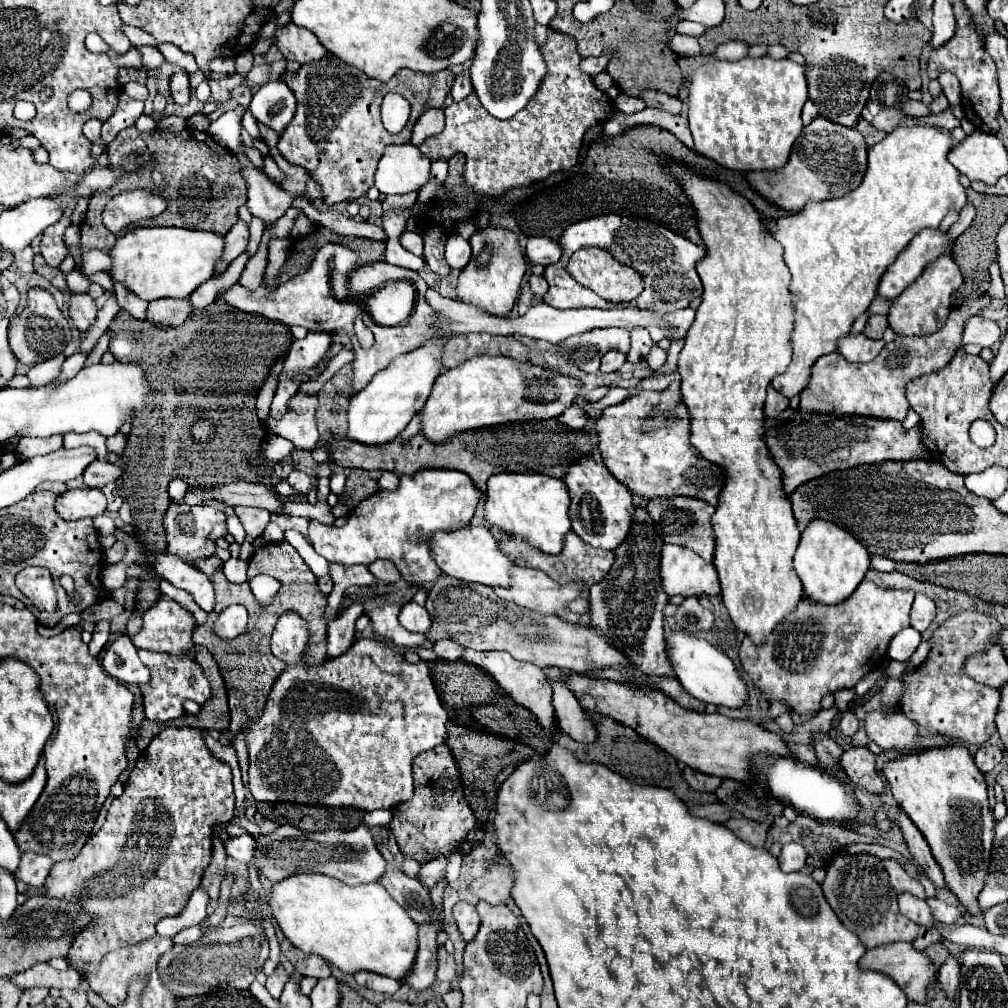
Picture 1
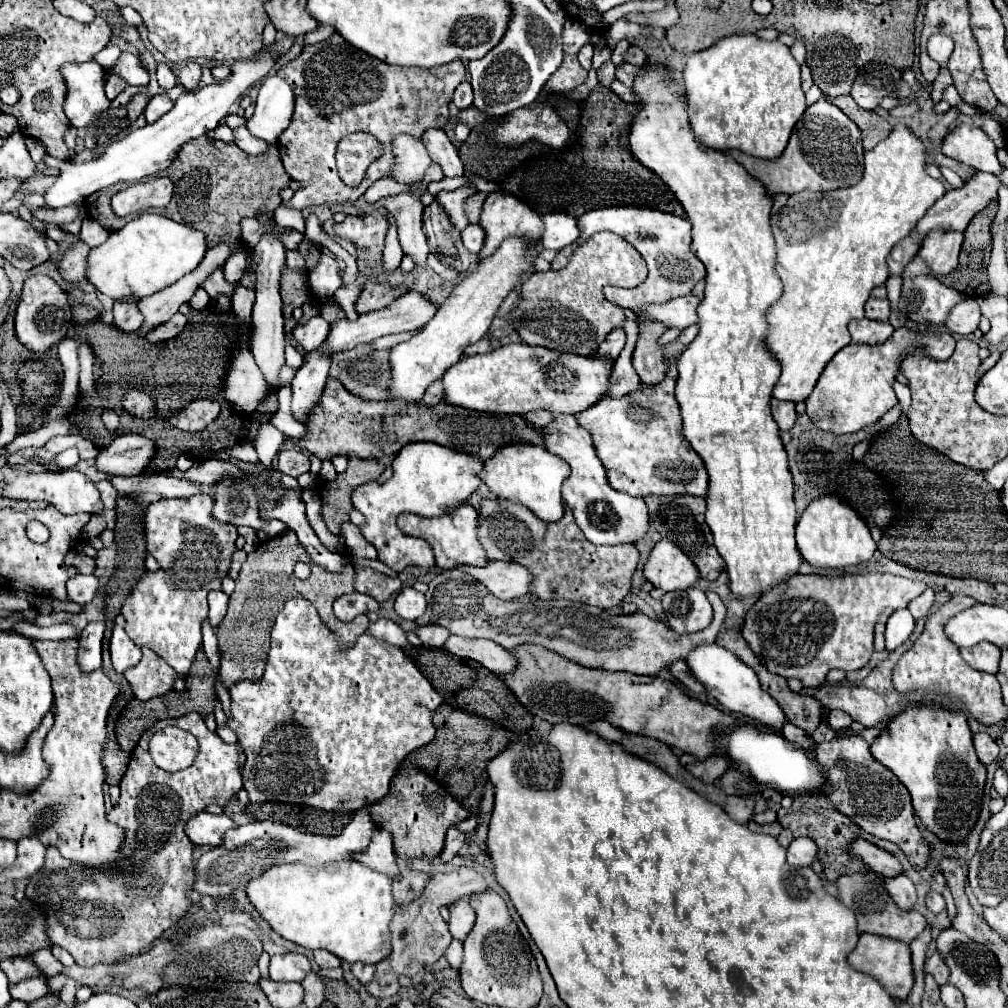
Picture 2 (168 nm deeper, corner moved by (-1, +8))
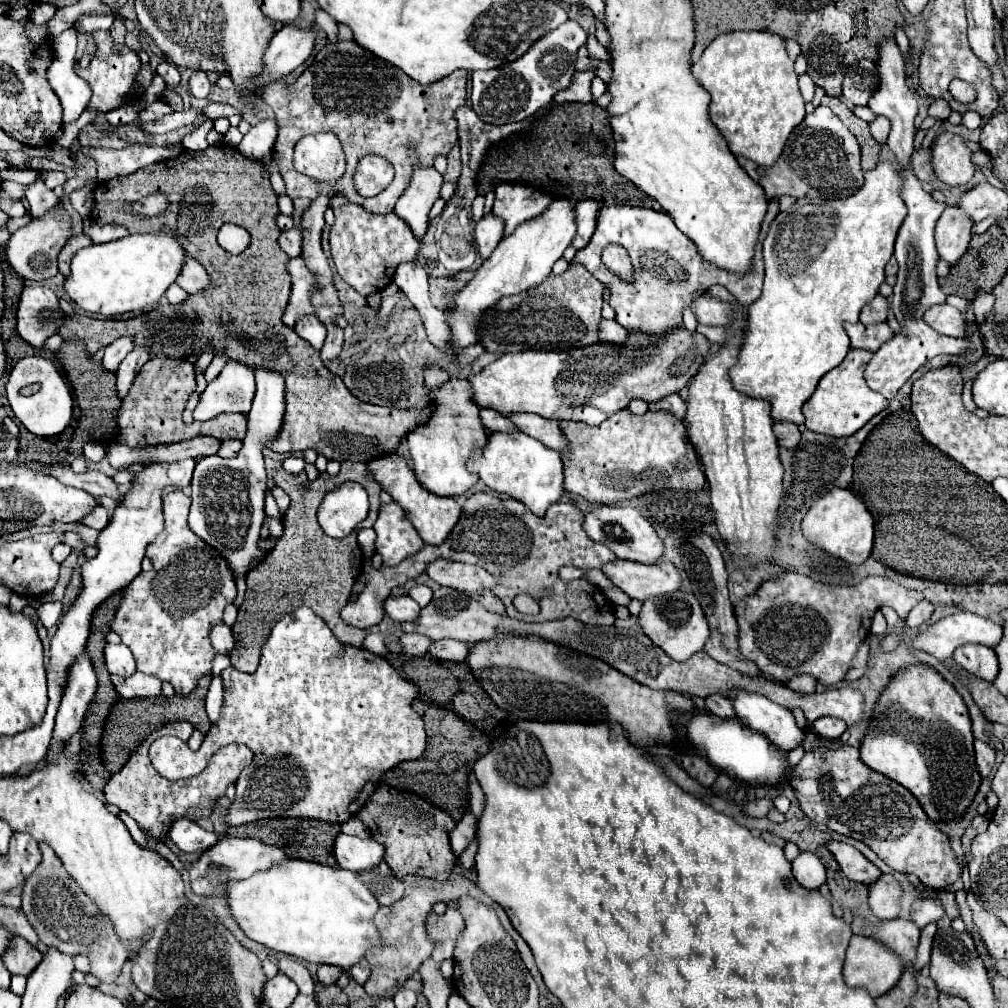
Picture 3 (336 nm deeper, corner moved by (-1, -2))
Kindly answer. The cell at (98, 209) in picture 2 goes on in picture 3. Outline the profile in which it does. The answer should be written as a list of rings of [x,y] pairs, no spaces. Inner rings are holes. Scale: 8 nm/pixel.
[[[225,143],[209,147],[205,153],[183,151],[175,159],[153,163],[143,167],[143,171],[139,169],[131,175],[99,183],[91,219],[99,225],[125,225],[129,233],[141,233],[141,221],[129,221],[129,203],[157,191],[169,197],[169,209],[161,217],[145,221],[145,229],[177,235],[187,253],[207,269],[213,289],[207,295],[189,295],[183,307],[165,305],[127,321],[93,319],[85,315],[65,317],[59,331],[65,341],[81,337],[93,355],[99,347],[113,343],[117,337],[131,335],[135,345],[151,345],[151,357],[167,355],[193,361],[201,355],[211,337],[213,349],[219,351],[223,347],[229,359],[283,373],[287,409],[281,433],[277,441],[269,445],[275,453],[315,449],[329,461],[369,463],[371,459],[397,453],[401,439],[431,419],[435,409],[433,403],[423,409],[389,409],[359,401],[337,375],[327,371],[319,353],[281,321],[291,295],[291,275],[287,271],[289,257],[277,243],[281,235],[275,223],[279,209],[269,183],[269,165],[265,161],[247,159]],[[223,223],[241,225],[251,233],[251,245],[241,255],[231,255],[217,243],[217,231]],[[221,311],[227,311],[233,319],[229,329],[219,323]]]

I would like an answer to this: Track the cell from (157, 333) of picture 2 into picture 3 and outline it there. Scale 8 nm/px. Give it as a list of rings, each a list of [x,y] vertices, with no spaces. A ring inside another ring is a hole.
[[[157,355],[149,359],[139,375],[135,377],[135,383],[131,391],[121,401],[119,409],[119,441],[129,447],[141,447],[141,445],[159,445],[159,443],[177,443],[185,439],[193,439],[199,435],[209,435],[219,441],[225,439],[243,439],[245,435],[245,417],[243,415],[215,415],[209,421],[193,421],[191,425],[183,423],[183,409],[189,401],[189,397],[195,393],[195,377],[193,377],[193,365],[183,359],[165,359],[163,355]]]

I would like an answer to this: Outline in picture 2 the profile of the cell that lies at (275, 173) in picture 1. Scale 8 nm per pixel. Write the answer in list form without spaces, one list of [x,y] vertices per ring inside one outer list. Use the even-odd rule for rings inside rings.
[[[239,125],[239,127],[233,129],[233,141],[235,141],[235,145],[239,145],[243,151],[247,151],[251,155],[265,153],[265,147],[267,147],[265,141],[259,141],[257,137],[251,137],[251,133],[247,133],[245,125]]]

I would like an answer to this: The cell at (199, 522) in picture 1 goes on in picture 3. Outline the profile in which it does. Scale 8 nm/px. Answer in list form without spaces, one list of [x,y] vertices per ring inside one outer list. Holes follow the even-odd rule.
[[[171,491],[163,497],[163,517],[165,529],[147,545],[147,557],[153,561],[151,571],[141,571],[133,583],[125,589],[123,601],[115,613],[111,629],[121,635],[123,643],[131,649],[137,669],[147,675],[155,675],[163,681],[169,681],[177,693],[189,695],[199,677],[211,673],[211,661],[217,653],[209,643],[209,631],[215,623],[221,621],[225,605],[233,603],[237,589],[235,589],[235,575],[231,567],[227,567],[225,559],[219,551],[213,551],[211,545],[203,543],[189,527],[187,527],[187,511],[191,507],[191,499],[183,491]]]

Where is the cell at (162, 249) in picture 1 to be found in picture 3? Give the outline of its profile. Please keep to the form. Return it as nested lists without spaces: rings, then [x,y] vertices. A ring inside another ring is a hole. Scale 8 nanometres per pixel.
[[[163,231],[127,235],[111,243],[89,245],[73,257],[71,275],[65,279],[65,291],[81,309],[105,317],[151,309],[163,293],[177,283],[185,259],[187,251],[183,245]]]

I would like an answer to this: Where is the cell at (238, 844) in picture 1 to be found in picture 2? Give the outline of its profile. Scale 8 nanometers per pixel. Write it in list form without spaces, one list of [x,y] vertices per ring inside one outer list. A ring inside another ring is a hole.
[[[201,811],[187,821],[185,833],[191,841],[195,841],[195,845],[213,845],[215,847],[223,839],[223,833],[233,827],[235,827],[235,823],[227,815],[211,815],[207,811]]]

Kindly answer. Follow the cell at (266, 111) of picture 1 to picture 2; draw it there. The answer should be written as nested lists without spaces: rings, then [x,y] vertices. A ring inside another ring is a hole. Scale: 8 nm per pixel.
[[[267,77],[259,89],[255,113],[247,119],[249,133],[267,143],[275,143],[291,121],[295,105],[293,99],[291,87],[281,77]]]

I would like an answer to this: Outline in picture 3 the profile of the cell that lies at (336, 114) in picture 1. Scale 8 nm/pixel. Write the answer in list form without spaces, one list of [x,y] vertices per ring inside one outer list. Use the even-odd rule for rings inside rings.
[[[355,41],[327,43],[297,81],[279,81],[265,87],[261,93],[261,99],[273,109],[281,127],[279,139],[273,147],[273,159],[287,185],[287,195],[291,199],[319,197],[319,191],[323,191],[321,183],[315,183],[315,179],[307,179],[307,175],[299,175],[299,171],[295,171],[293,147],[305,135],[333,133],[343,145],[347,171],[329,187],[329,199],[339,195],[347,197],[351,203],[363,205],[375,215],[391,213],[397,199],[407,189],[413,169],[431,167],[435,157],[447,155],[457,143],[457,121],[453,113],[465,103],[465,83],[467,71],[459,69],[431,85],[421,85],[401,69],[361,49]],[[369,153],[389,159],[395,167],[395,179],[379,195],[363,199],[353,189],[351,177],[359,157]]]

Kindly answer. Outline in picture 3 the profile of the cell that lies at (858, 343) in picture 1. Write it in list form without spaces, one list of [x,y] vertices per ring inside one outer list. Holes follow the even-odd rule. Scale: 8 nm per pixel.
[[[847,323],[845,331],[851,339],[851,349],[869,349],[877,351],[883,343],[893,339],[893,331],[887,323],[879,325],[863,325],[863,323]]]

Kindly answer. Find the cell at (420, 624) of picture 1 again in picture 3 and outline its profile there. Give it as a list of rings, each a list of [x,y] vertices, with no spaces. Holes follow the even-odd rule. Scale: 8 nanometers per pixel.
[[[401,595],[401,597],[387,597],[385,603],[385,613],[397,621],[397,623],[405,623],[405,621],[415,621],[419,617],[421,607],[409,597],[409,595]]]

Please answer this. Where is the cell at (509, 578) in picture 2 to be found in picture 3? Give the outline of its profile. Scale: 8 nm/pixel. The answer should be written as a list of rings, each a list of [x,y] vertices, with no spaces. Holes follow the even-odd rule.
[[[437,559],[427,565],[425,573],[439,585],[447,585],[447,587],[453,587],[457,591],[467,591],[467,593],[475,593],[475,591],[493,593],[497,587],[495,577],[483,571],[483,567],[457,563],[457,561]]]

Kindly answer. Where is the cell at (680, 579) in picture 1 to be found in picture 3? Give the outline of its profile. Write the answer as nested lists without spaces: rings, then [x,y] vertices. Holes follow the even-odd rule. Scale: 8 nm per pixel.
[[[617,559],[615,563],[607,563],[603,573],[615,583],[615,587],[639,601],[673,593],[681,587],[681,571],[669,561],[659,565],[643,565]]]

